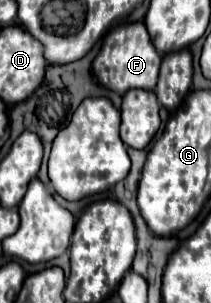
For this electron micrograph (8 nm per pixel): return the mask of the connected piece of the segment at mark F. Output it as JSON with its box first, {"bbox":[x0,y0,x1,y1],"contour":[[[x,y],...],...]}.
{"bbox":[92,23,160,95],"contour":[[[126,23],[126,25],[118,25],[114,29],[110,29],[110,33],[104,37],[102,41],[102,49],[98,53],[98,57],[92,63],[92,71],[96,75],[96,79],[124,95],[130,89],[154,89],[156,81],[158,81],[158,69],[160,69],[160,55],[156,53],[150,35],[146,31],[144,23]]]}

